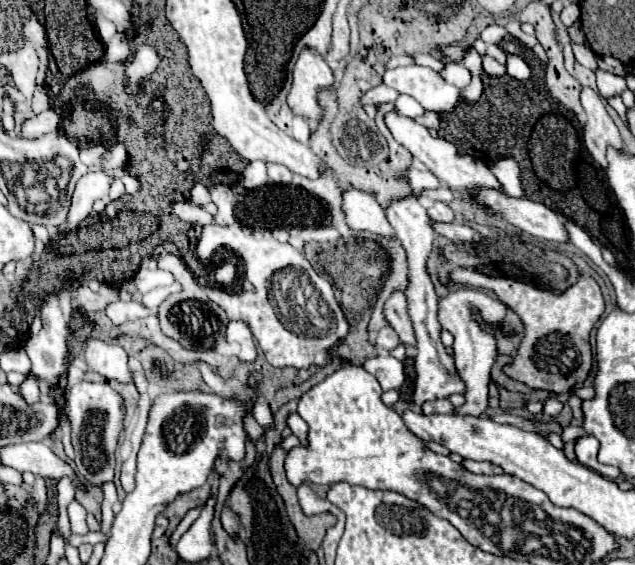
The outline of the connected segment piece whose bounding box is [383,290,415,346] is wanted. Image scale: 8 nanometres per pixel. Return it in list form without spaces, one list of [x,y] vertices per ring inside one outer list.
[[[393,290],[393,294],[387,298],[387,302],[383,306],[383,314],[385,314],[385,320],[389,322],[389,326],[399,334],[401,342],[415,346],[415,330],[413,330],[409,314],[407,314],[405,294],[401,290]]]

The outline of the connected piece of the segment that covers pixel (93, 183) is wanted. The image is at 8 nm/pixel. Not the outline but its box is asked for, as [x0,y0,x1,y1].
[69,168,113,226]

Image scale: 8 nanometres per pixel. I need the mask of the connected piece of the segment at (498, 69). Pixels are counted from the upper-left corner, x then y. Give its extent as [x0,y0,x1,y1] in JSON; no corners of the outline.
[483,56,507,78]

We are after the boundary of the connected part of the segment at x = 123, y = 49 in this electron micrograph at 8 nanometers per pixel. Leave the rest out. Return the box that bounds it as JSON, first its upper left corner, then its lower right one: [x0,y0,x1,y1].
[104,34,132,62]

